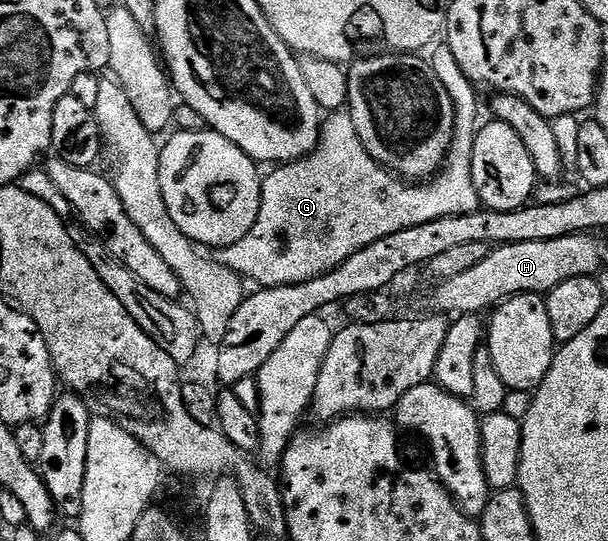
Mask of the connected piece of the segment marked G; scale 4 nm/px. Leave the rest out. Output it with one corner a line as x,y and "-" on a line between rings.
438,45
433,47
434,55
429,55
428,61
436,76
440,76
440,84
444,84
452,100
454,135
446,160
433,177
411,184
387,170
364,148
352,124
349,109
331,110
323,117
322,130
318,133
318,147
311,154
299,158
297,162
279,165
271,169
274,171
270,175
267,173
263,177
260,212
256,216
256,224
252,224
252,232
248,232
248,236
244,236
244,240
240,240
235,246
217,249
215,261
234,270
243,279
251,278
258,282
254,284
262,288
300,284
318,278
329,270
335,270
340,264
344,264
344,260
348,260
348,256
360,252
360,248
368,248
368,244
376,244
376,240
384,240
384,236
392,236
392,232
404,232
404,228
416,228
420,224
428,224
428,220
440,220
444,216
467,214
479,209
476,184
472,180
472,129
470,130
470,114
478,110
479,91
475,83
464,76
460,64
456,64
456,56
452,56
450,47

